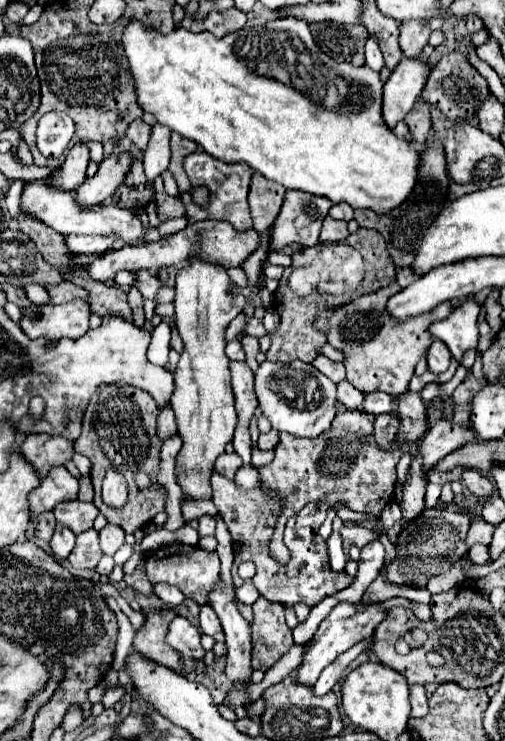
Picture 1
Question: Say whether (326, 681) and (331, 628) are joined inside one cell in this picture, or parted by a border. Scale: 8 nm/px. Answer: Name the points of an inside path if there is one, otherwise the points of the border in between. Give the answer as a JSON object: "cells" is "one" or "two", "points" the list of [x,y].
{"cells":"two","points":[[312,687],[317,683],[323,670],[330,666],[339,657],[339,654],[343,654],[343,652],[352,648],[355,644],[372,636]]}

